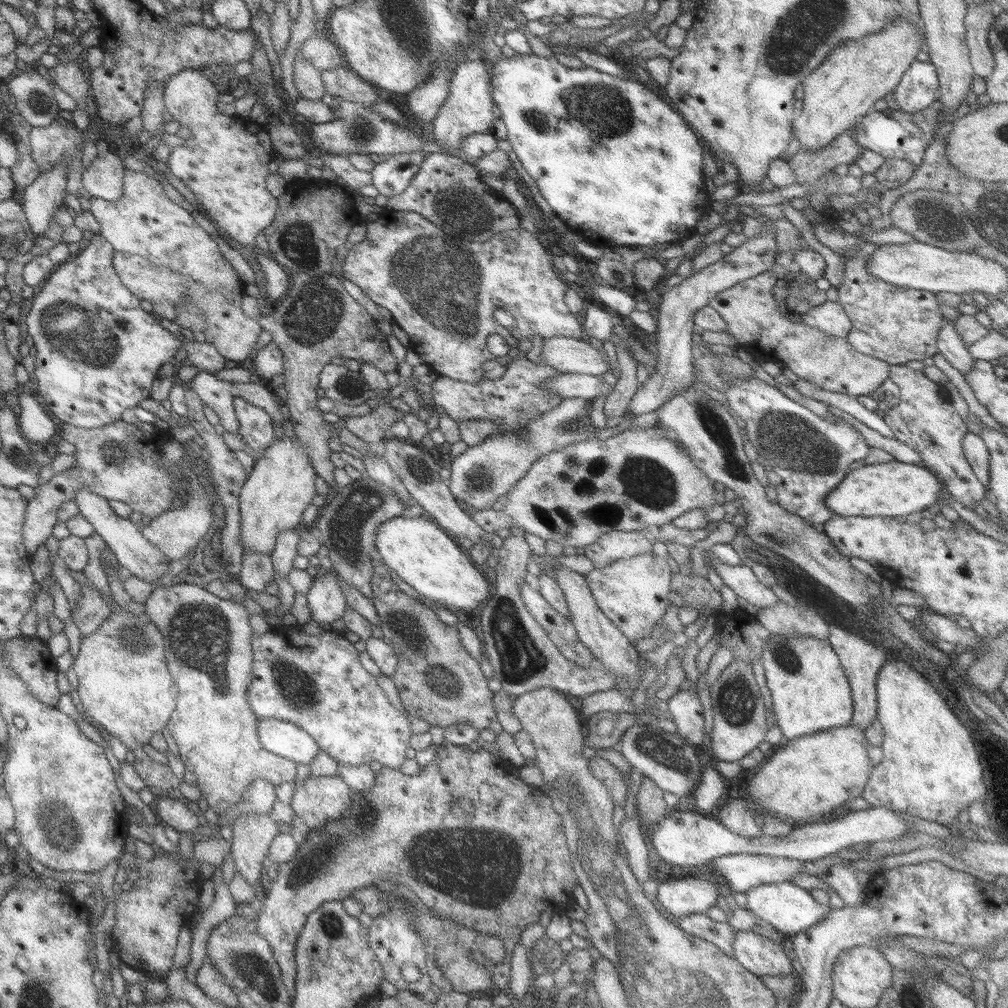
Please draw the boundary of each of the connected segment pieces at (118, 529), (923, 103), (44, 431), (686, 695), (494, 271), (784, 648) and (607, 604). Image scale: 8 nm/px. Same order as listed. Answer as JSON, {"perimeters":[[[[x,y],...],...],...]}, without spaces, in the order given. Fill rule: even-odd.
{"perimeters":[[[[79,487],[75,490],[72,501],[76,504],[78,515],[92,526],[95,534],[101,536],[101,540],[113,553],[124,574],[135,576],[153,584],[155,580],[159,580],[163,574],[166,574],[168,562],[164,556],[141,536],[135,523],[117,516],[108,505],[109,501],[106,498],[90,491],[87,487]]],[[[915,59],[891,91],[892,99],[897,102],[899,111],[920,112],[937,100],[937,87],[935,67],[929,61]]],[[[21,391],[18,395],[19,414],[17,424],[19,432],[24,440],[29,440],[33,444],[44,444],[51,442],[57,434],[58,427],[53,424],[53,420],[47,416],[43,405],[33,395]]],[[[686,678],[679,690],[667,701],[669,716],[675,725],[675,734],[690,745],[699,745],[705,736],[701,705],[695,687]]],[[[384,207],[373,221],[366,221],[365,238],[359,243],[352,244],[352,247],[341,262],[341,280],[348,280],[355,286],[359,287],[375,303],[375,305],[385,308],[391,315],[391,323],[397,325],[405,334],[407,334],[410,343],[410,349],[423,361],[423,365],[436,372],[438,376],[444,376],[459,382],[475,382],[479,379],[485,379],[482,375],[481,365],[485,361],[495,361],[503,368],[507,368],[509,362],[515,362],[520,357],[519,342],[521,340],[532,340],[533,336],[538,336],[542,341],[553,336],[565,336],[574,340],[584,338],[580,318],[571,314],[564,304],[563,295],[568,286],[559,278],[559,274],[552,265],[553,256],[542,245],[541,238],[538,234],[529,233],[519,227],[517,230],[504,230],[493,235],[487,242],[461,242],[451,238],[436,226],[433,226],[428,220],[415,214],[414,212],[403,212],[387,209]],[[506,240],[512,242],[514,249],[506,249]],[[502,309],[513,318],[513,325],[510,327],[501,327],[494,319],[493,312]],[[491,334],[497,334],[507,343],[507,354],[505,356],[495,357],[491,355],[486,348],[486,338]]],[[[770,634],[763,647],[762,662],[771,708],[781,736],[791,741],[800,736],[850,724],[852,696],[837,655],[827,640],[783,638]]],[[[643,554],[592,569],[584,575],[584,579],[597,608],[633,644],[651,636],[652,626],[657,624],[668,607],[670,573],[670,568],[662,558]]]]}

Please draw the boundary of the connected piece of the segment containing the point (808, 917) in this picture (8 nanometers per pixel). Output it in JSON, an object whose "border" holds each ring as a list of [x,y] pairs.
{"border":[[[779,882],[775,884],[760,884],[750,888],[745,894],[745,909],[751,912],[753,916],[758,917],[761,921],[765,921],[766,928],[776,928],[779,932],[785,934],[786,937],[797,934],[823,921],[829,915],[830,908],[819,906],[811,896],[809,891],[799,888],[797,885],[787,882]]]}

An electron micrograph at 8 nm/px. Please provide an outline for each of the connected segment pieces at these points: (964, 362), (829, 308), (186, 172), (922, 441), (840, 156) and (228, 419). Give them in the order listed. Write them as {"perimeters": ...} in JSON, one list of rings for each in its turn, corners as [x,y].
{"perimeters":[[[[943,320],[939,328],[935,338],[936,353],[941,354],[943,359],[960,373],[969,372],[973,366],[973,358],[967,354],[961,337],[947,320]]],[[[826,301],[799,317],[807,327],[825,332],[833,339],[845,339],[851,329],[850,321],[836,302]]],[[[194,68],[185,69],[170,76],[162,85],[164,112],[167,112],[180,128],[189,129],[183,144],[170,149],[167,162],[162,165],[166,174],[183,182],[194,200],[208,211],[208,219],[213,222],[219,235],[227,235],[240,246],[256,248],[255,236],[272,223],[278,204],[275,197],[265,189],[265,178],[269,176],[267,164],[273,158],[272,142],[260,125],[237,115],[223,115],[217,111],[215,102],[218,92],[207,77]]],[[[902,364],[890,365],[888,379],[898,388],[898,403],[889,407],[882,418],[885,425],[891,430],[892,437],[914,448],[919,453],[920,466],[929,469],[942,482],[944,495],[973,511],[975,504],[980,503],[983,497],[986,496],[986,488],[981,484],[980,480],[977,480],[969,463],[963,456],[961,439],[968,432],[966,424],[962,422],[954,408],[951,407],[948,395],[943,387],[931,382],[921,370],[913,370]]],[[[844,132],[820,150],[808,152],[799,149],[787,163],[796,178],[795,183],[808,184],[816,182],[822,174],[832,171],[835,166],[855,163],[861,152],[863,148],[855,142],[851,132]]],[[[198,371],[185,387],[191,389],[202,404],[215,413],[218,423],[225,431],[239,435],[235,410],[232,406],[235,397],[232,382],[219,380],[212,373]]]]}

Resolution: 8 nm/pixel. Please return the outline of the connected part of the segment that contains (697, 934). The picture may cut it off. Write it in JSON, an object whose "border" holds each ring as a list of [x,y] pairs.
{"border":[[[705,913],[678,916],[676,919],[679,930],[695,938],[714,944],[721,952],[732,957],[732,942],[735,931],[727,923],[713,922]]]}

